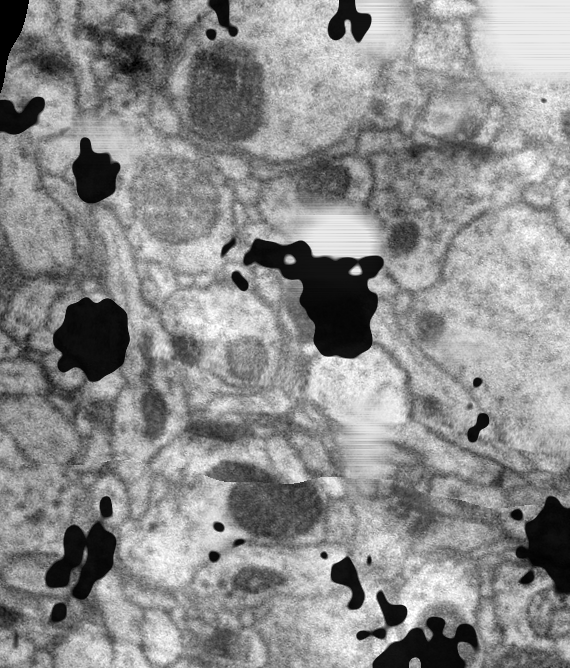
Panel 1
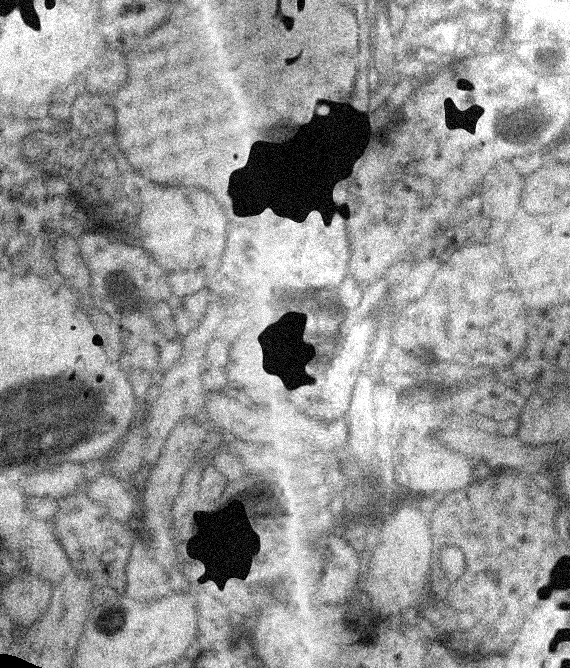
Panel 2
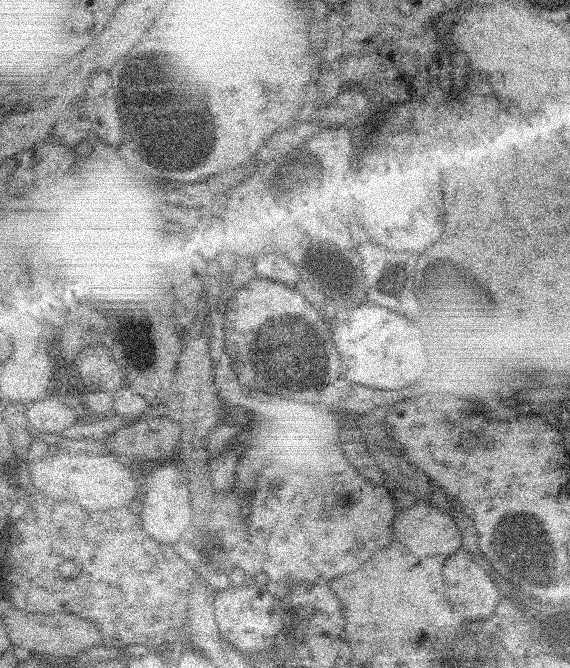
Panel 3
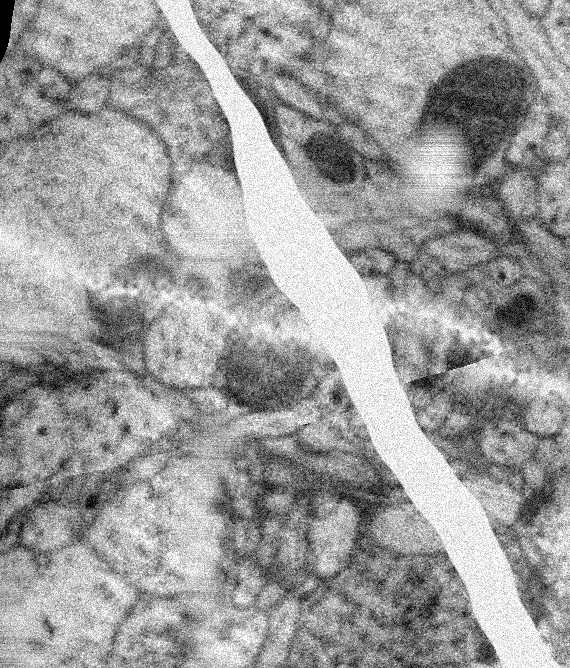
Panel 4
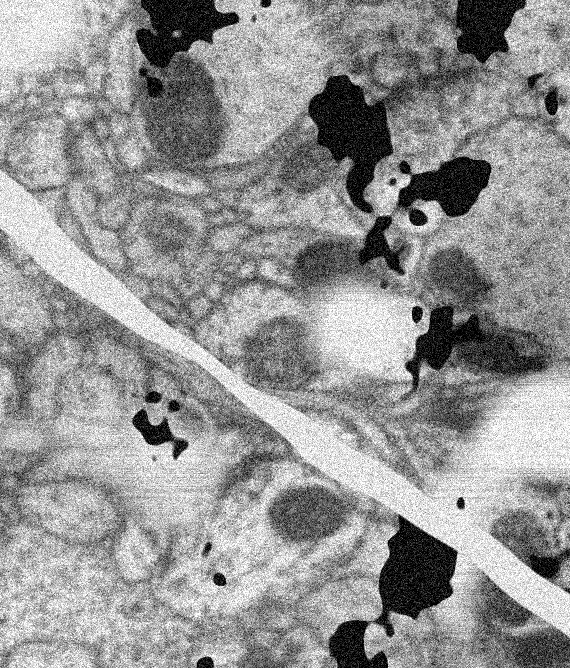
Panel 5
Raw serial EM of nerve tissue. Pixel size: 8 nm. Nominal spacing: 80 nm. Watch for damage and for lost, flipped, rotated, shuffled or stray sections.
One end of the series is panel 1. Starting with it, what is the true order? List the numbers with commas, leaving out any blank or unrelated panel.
1, 5, 3, 4, 2

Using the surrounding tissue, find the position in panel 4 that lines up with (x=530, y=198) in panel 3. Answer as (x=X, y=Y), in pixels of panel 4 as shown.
(x=85, y=178)

